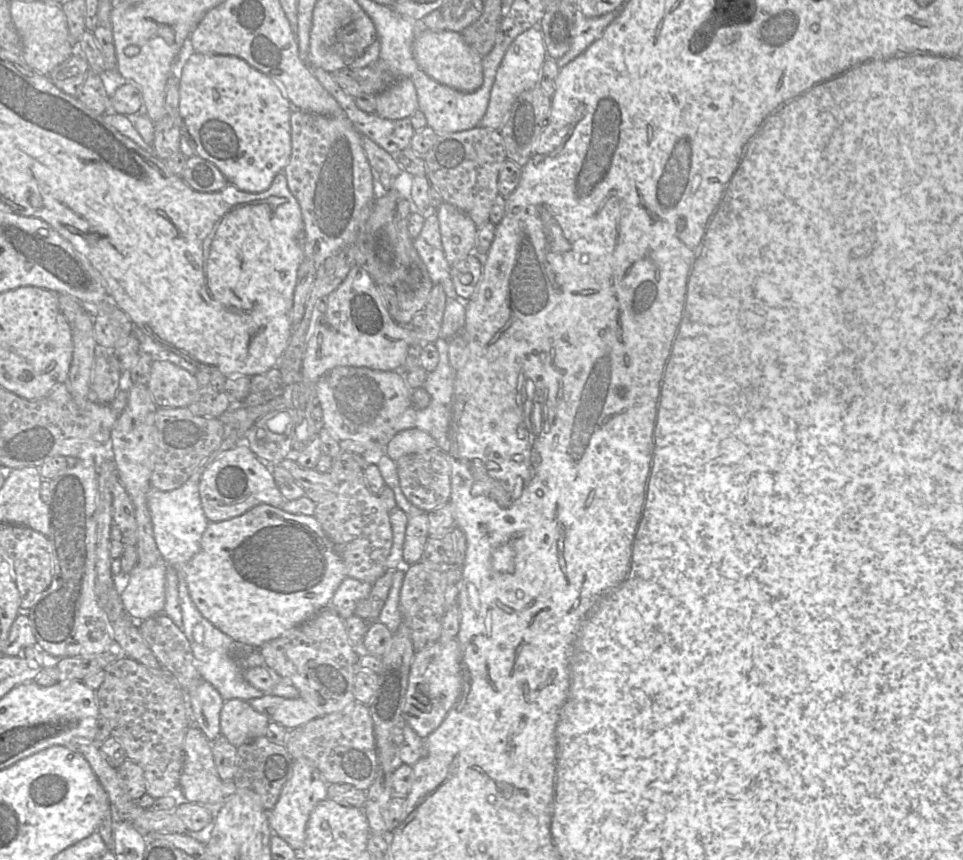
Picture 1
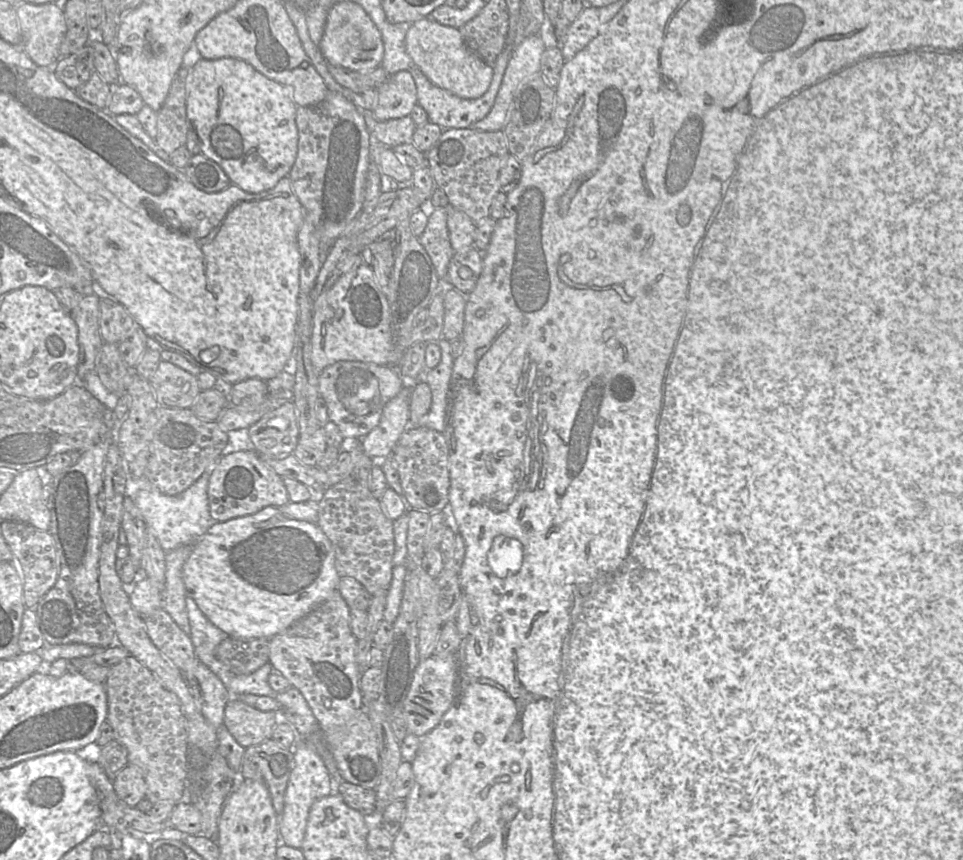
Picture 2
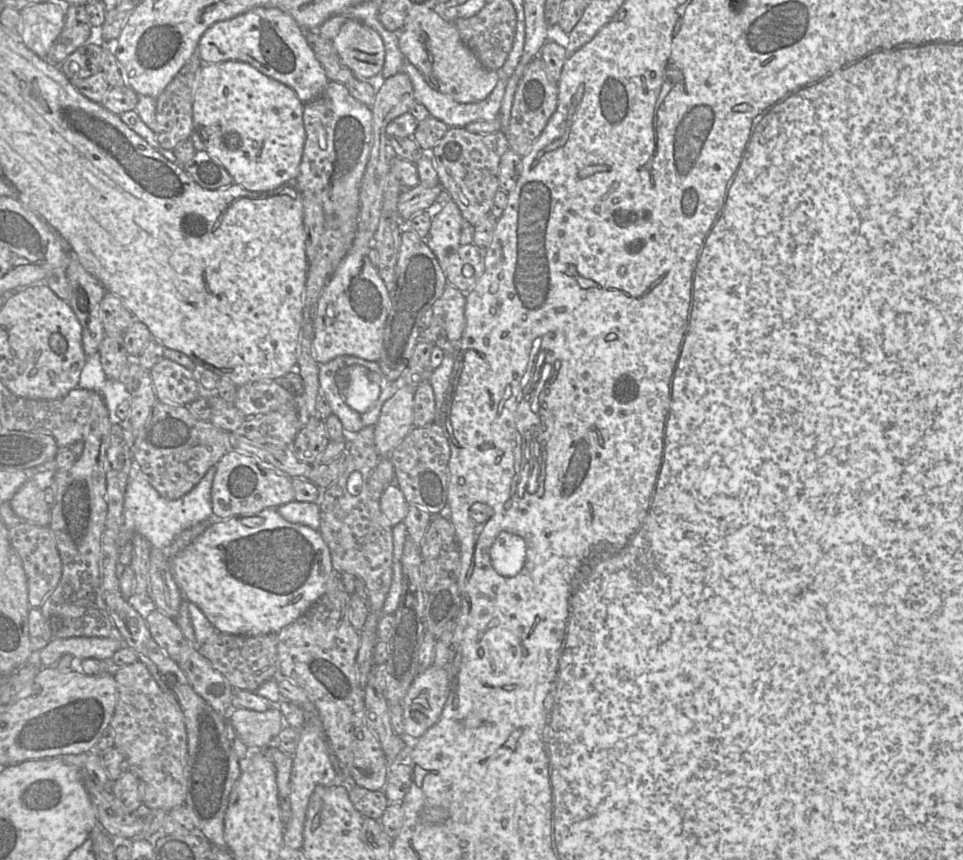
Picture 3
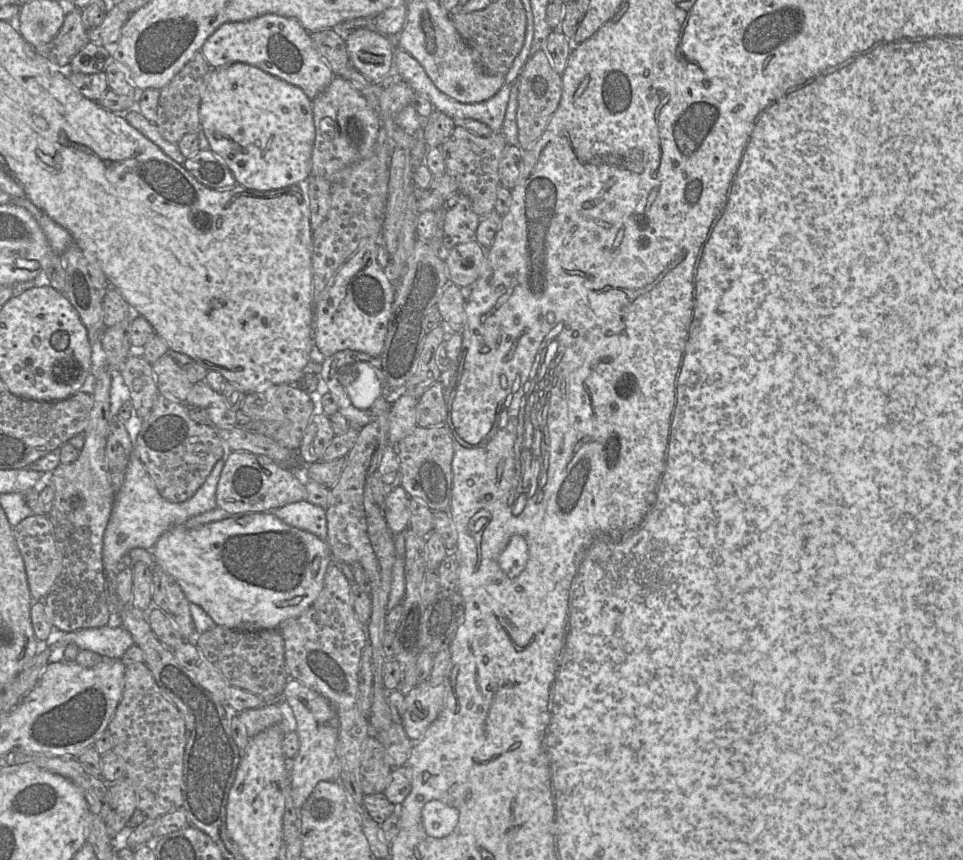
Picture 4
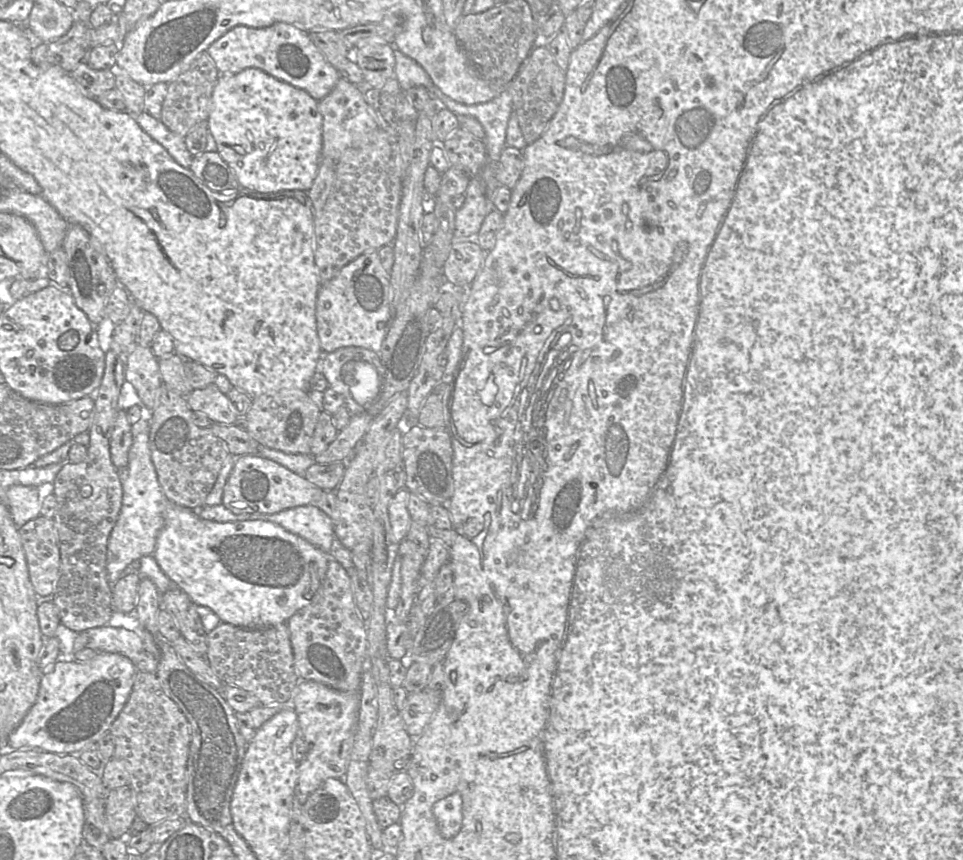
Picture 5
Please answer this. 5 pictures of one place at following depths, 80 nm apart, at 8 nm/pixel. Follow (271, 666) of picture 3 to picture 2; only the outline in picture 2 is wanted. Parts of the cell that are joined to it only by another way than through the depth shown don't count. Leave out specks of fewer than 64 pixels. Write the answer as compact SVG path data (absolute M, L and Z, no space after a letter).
M227 637L216 648L216 658L236 675L247 675L269 662L270 639Z

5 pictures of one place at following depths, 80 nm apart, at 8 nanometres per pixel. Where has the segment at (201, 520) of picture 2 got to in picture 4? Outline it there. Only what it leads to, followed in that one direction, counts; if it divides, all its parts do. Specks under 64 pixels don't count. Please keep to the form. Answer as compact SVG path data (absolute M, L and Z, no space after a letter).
M132 452L124 483L116 495L112 514L103 539L103 565L107 578L107 589L115 583L115 568L133 548L152 550L158 539L172 528L183 525L187 520L217 508L216 490L220 474L229 455L219 460L204 484L187 501L172 503L159 493L139 457Z

